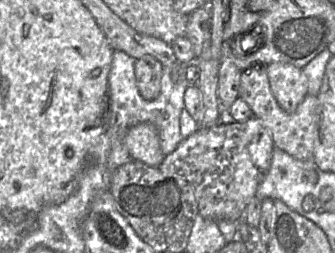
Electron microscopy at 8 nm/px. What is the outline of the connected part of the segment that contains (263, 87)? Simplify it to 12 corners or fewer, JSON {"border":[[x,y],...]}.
{"border":[[266,66],[242,72],[239,98],[274,147],[313,160],[319,100],[307,94],[288,113]]}

